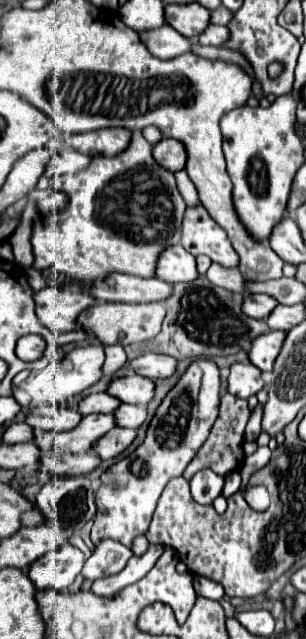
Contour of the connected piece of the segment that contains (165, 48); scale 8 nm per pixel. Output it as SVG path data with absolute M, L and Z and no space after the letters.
M163 24L161 28L155 28L155 30L139 32L139 38L147 46L147 50L161 60L177 58L177 56L193 50L191 40L183 38L181 34L177 34L177 30L171 30L171 26L167 26L167 24Z

